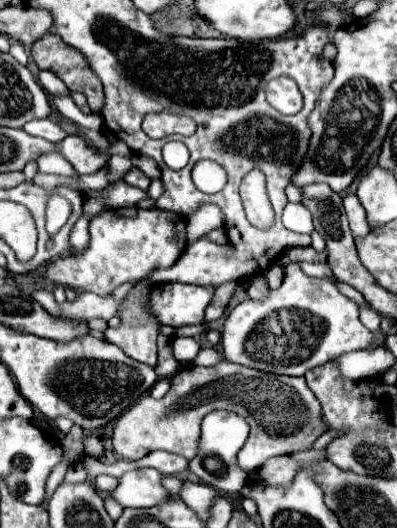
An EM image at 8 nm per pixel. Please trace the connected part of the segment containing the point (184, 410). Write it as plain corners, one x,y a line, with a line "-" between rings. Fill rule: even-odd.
222,362
212,368
184,368
174,376
164,398
154,400
152,396
144,396
124,412
114,424
114,452
124,460
140,460
154,450
164,450
192,460
200,438
200,422
212,410
236,412
248,422
250,436
238,454
238,464
248,474
272,456
308,450
314,440
326,432
320,402
310,392
304,378
266,374

